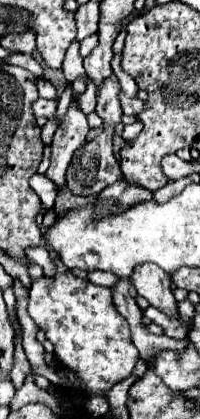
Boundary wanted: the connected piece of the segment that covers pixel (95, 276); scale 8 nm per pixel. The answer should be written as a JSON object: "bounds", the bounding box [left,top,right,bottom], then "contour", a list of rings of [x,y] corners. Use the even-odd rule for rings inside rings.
{"bounds":[87,270,119,286],"contour":[[[93,270],[87,274],[87,280],[95,282],[95,284],[101,284],[101,286],[113,286],[119,278],[113,276],[111,272],[103,272],[103,270]]]}

